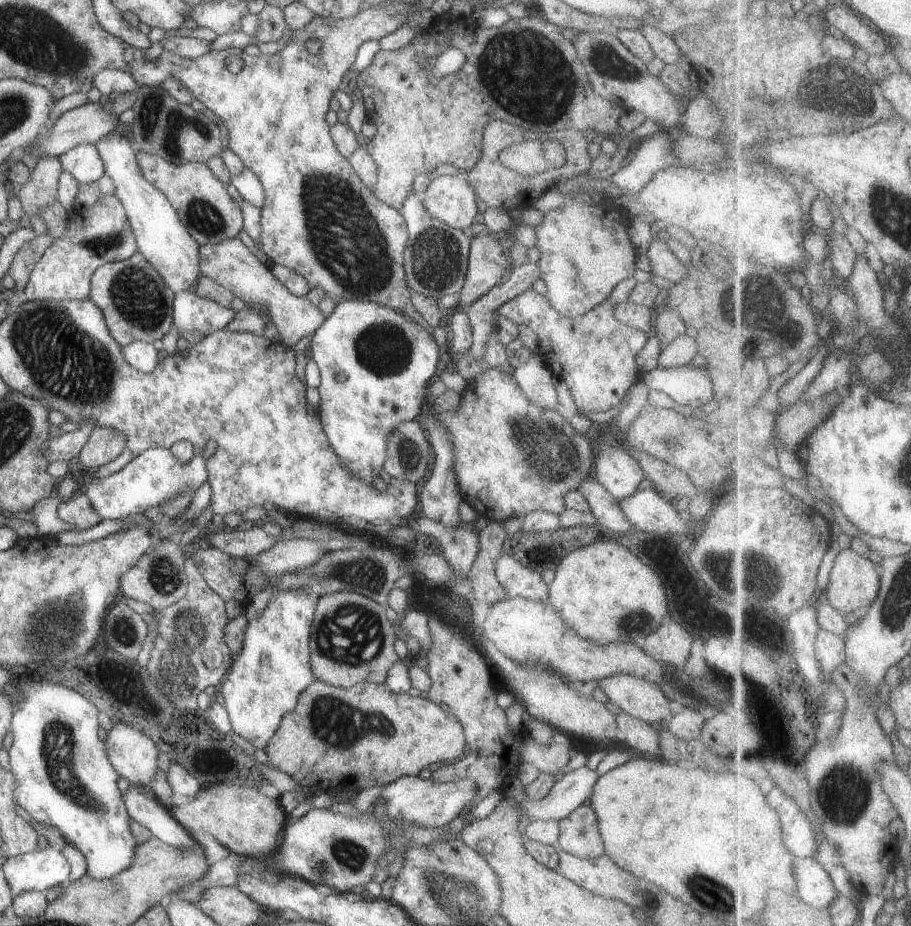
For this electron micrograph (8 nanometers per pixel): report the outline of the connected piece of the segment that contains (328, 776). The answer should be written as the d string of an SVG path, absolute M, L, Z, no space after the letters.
M314 681L310 683L300 694L297 700L297 705L294 710L282 716L282 722L276 730L276 734L272 736L271 741L266 747L266 754L268 755L268 762L280 772L286 772L288 776L294 779L294 782L305 787L311 795L318 794L321 791L337 792L337 791L357 791L365 788L373 788L374 786L386 786L394 782L397 778L402 778L406 775L418 776L421 770L428 768L433 763L452 762L458 760L467 750L467 743L465 740L465 732L462 723L452 714L452 712L439 704L433 703L428 699L421 697L413 697L408 693L395 693L386 688L385 684L377 685L369 682L359 682L350 688L336 688L324 682Z

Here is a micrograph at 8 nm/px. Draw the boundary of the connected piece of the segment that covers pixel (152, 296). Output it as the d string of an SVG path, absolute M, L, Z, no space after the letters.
M134 253L130 258L118 262L102 265L91 276L90 300L102 310L110 334L123 348L136 341L153 343L160 340L173 327L173 296L175 294L168 288L158 271L143 257L142 253Z

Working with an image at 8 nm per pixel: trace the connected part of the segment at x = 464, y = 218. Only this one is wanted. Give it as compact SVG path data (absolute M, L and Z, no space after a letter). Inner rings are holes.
M435 176L421 201L432 218L461 231L469 230L479 212L476 190L463 176Z

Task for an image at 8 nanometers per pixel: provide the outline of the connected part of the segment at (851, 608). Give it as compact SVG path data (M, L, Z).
M843 550L836 557L830 584L822 595L830 603L834 604L840 612L848 616L860 615L869 610L878 600L882 590L882 573L880 565L874 564L870 558L858 554L856 550Z

